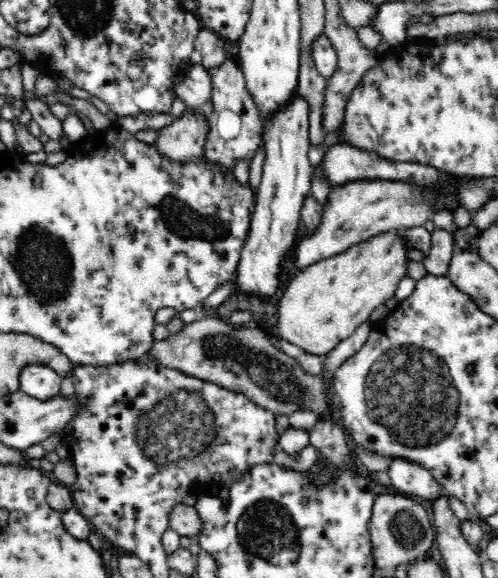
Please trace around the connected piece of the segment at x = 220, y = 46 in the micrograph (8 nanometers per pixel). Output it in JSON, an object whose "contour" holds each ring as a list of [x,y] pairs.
{"contour":[[[209,30],[200,31],[194,43],[194,56],[205,69],[221,66],[226,60],[225,42],[217,33]]]}

